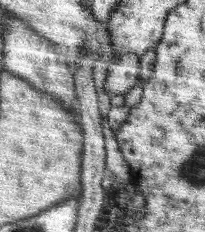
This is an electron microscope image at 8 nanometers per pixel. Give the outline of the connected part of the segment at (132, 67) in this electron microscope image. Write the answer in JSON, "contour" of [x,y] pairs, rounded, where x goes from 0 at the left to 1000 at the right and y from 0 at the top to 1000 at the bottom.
{"contour":[[[610,228],[585,237],[527,297],[527,323],[512,341],[512,392],[537,418],[610,409],[688,353],[678,241]]]}

